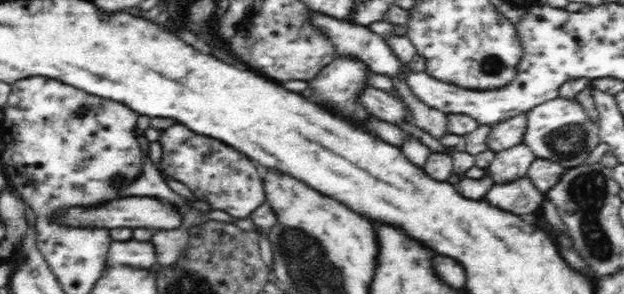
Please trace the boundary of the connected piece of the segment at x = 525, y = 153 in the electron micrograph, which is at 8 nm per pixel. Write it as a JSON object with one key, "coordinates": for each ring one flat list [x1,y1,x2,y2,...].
{"coordinates":[[521,143,495,155,485,170,490,174,493,184,505,184,527,176,530,166,537,157,529,150,529,146]]}

